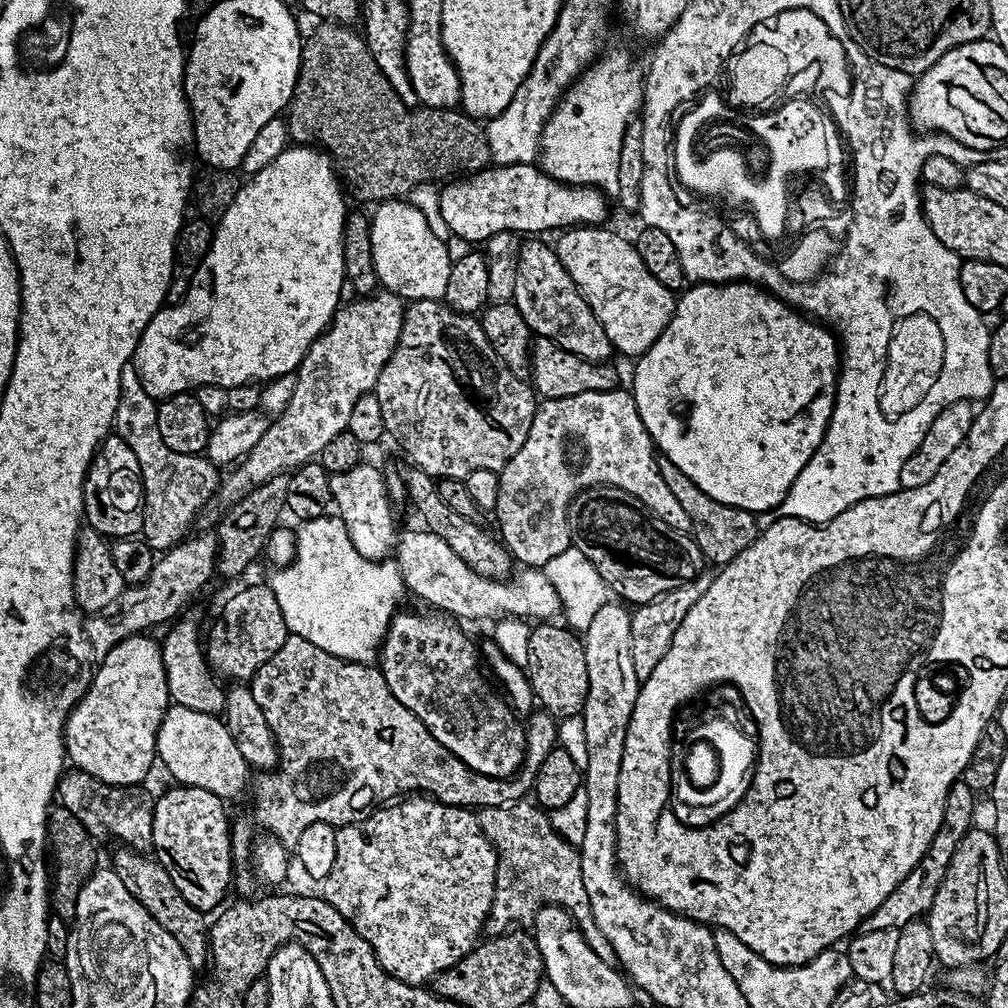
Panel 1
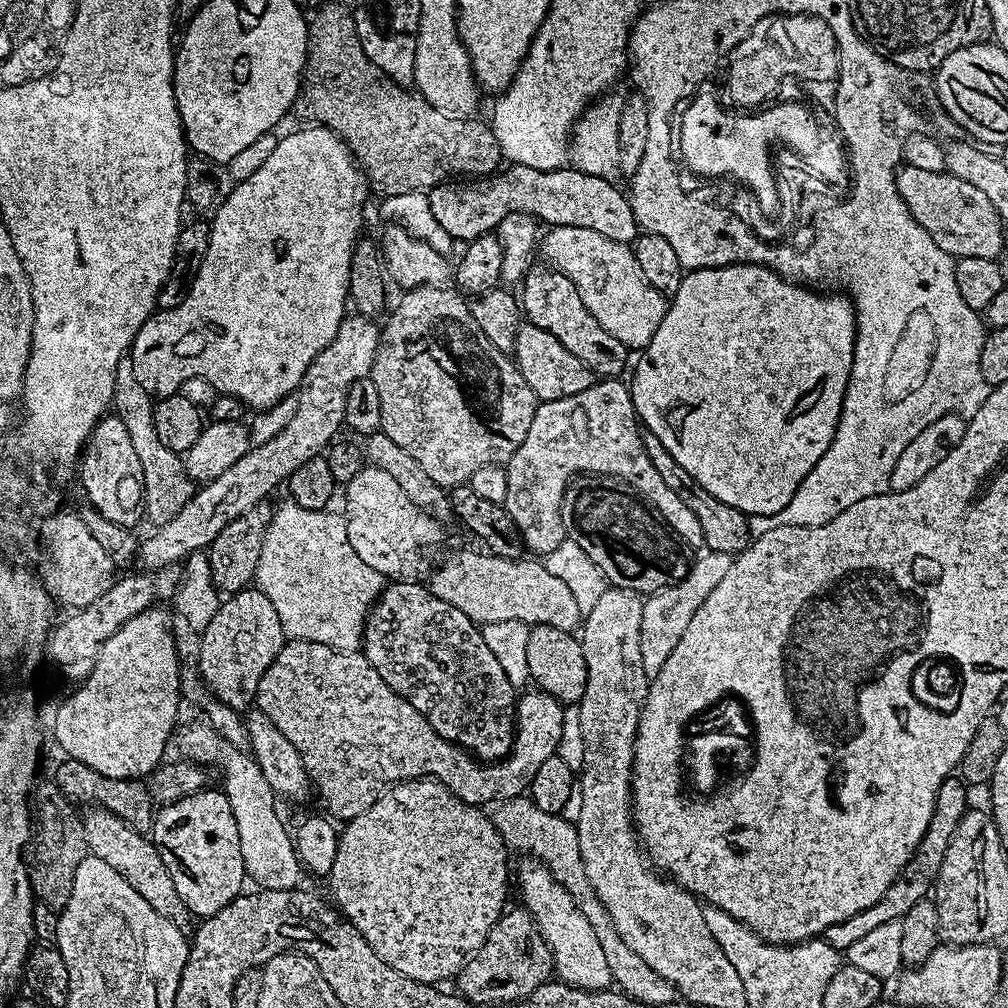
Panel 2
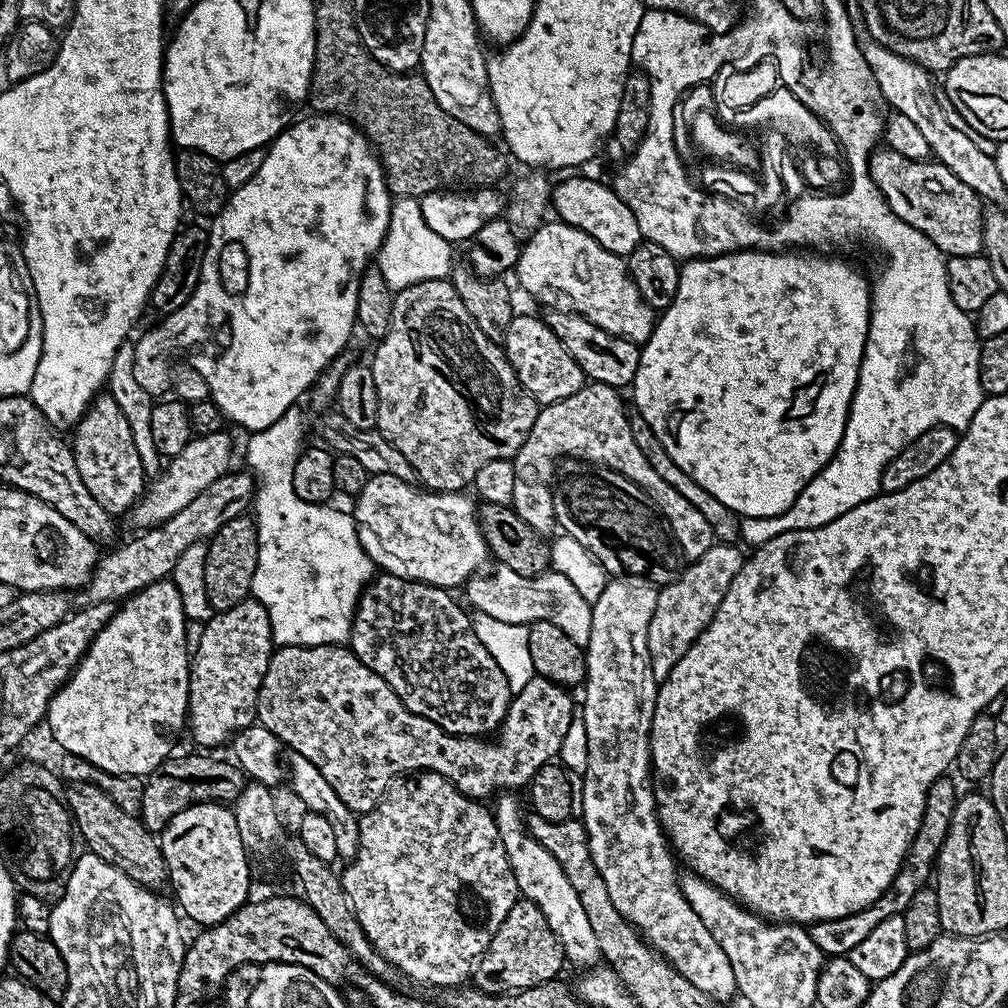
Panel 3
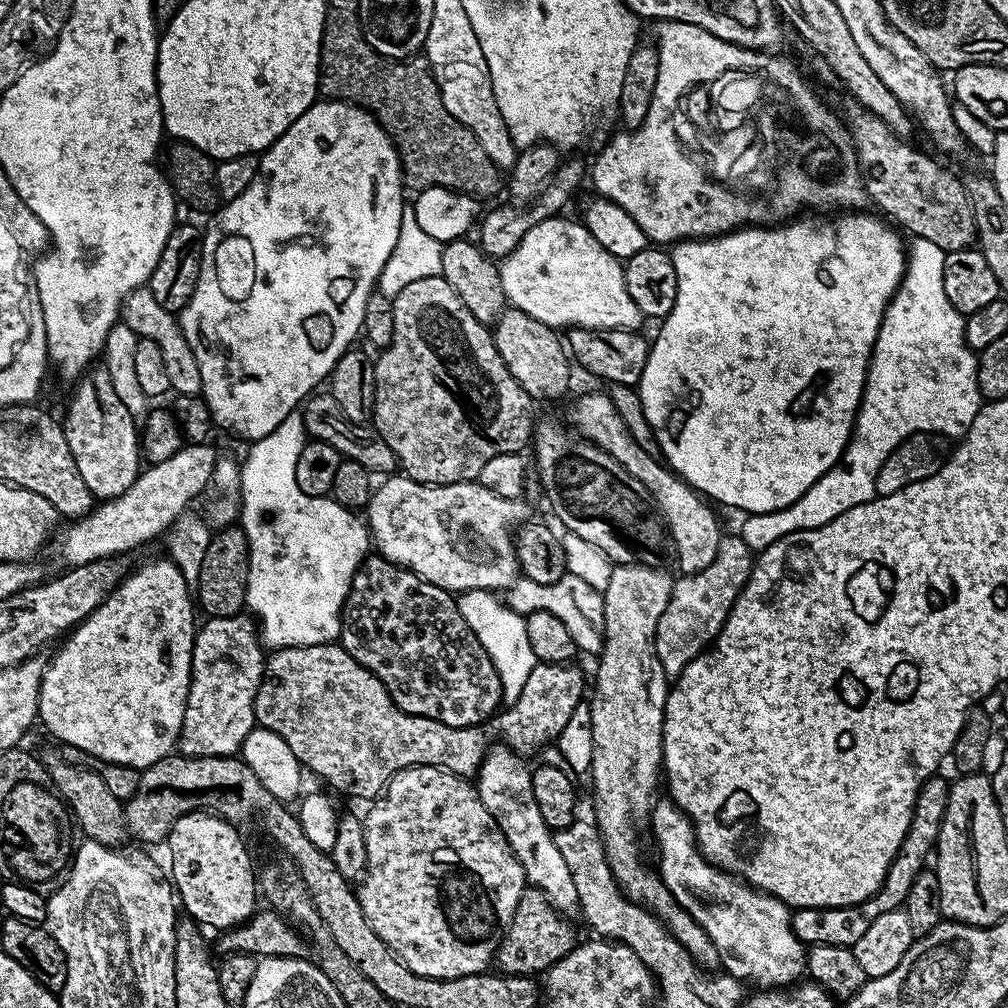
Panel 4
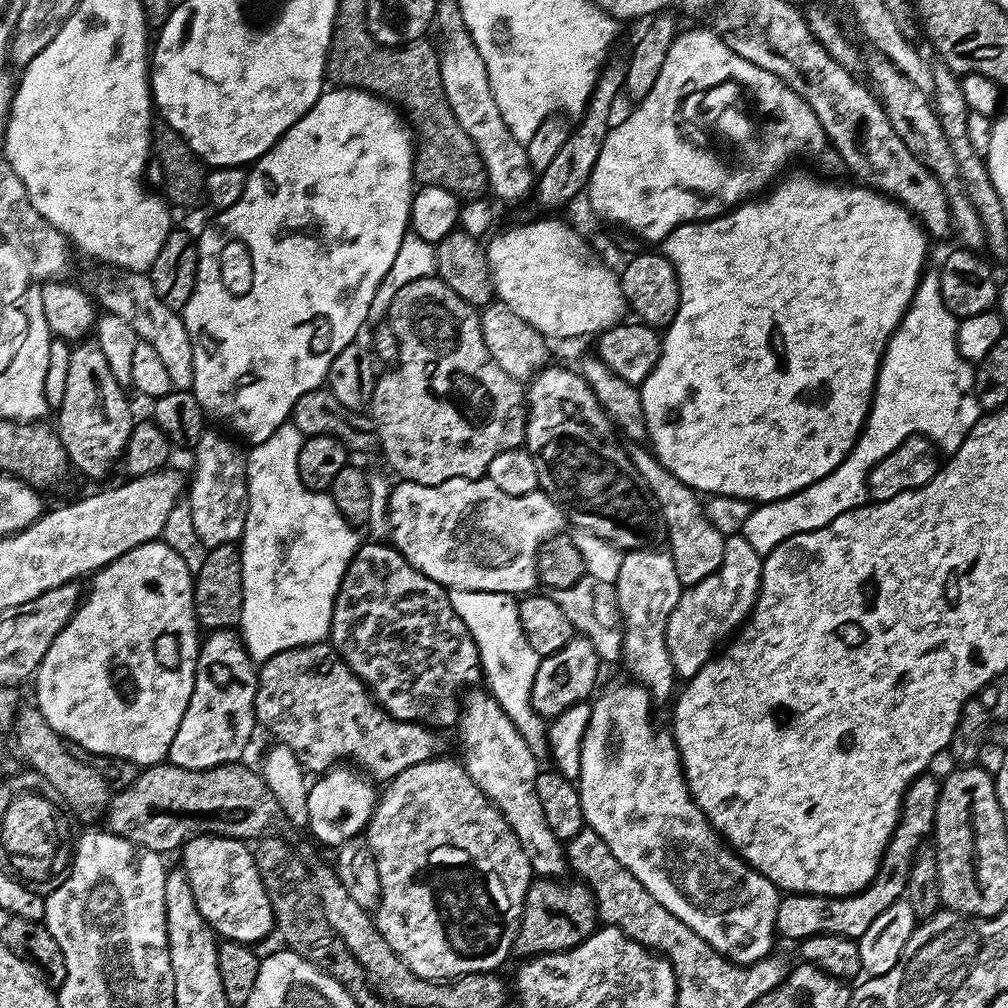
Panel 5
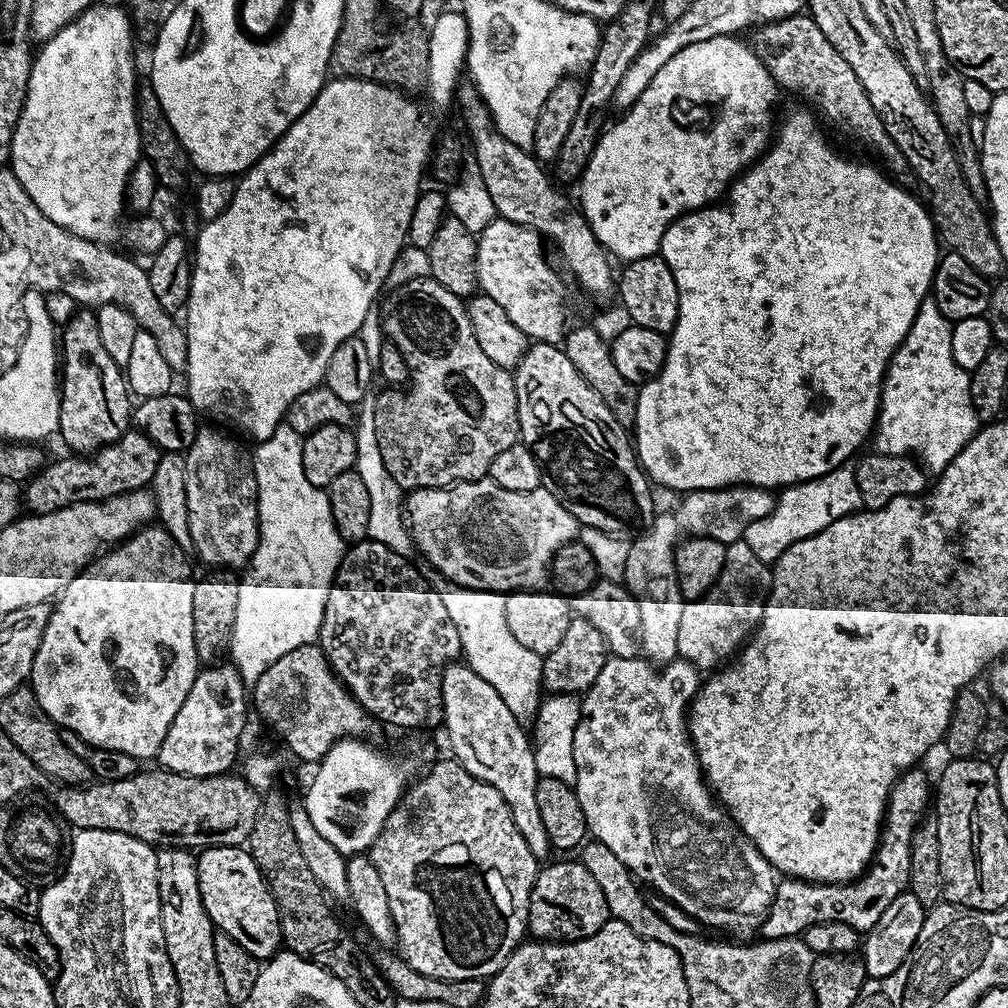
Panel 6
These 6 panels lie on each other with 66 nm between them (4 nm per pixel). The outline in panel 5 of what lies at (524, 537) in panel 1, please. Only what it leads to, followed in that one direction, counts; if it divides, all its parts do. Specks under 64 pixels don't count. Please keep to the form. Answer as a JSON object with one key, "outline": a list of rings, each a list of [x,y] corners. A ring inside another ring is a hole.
{"outline":[[[632,446],[627,449],[627,453],[632,465],[638,470],[638,474],[642,474],[646,486],[652,492],[653,501],[658,505],[660,519],[666,529],[666,540],[668,536],[666,548],[672,554],[676,577],[684,586],[702,582],[702,578],[714,574],[714,570],[722,566],[725,533],[712,524],[701,497],[678,478],[674,478],[670,470],[662,467],[647,447]]]}

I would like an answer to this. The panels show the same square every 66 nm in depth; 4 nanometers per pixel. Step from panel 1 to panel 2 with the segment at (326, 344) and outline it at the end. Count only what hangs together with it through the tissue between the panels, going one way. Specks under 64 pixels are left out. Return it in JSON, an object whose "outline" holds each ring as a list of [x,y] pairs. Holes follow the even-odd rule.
{"outline":[[[359,314],[345,315],[335,338],[310,362],[295,393],[296,409],[282,431],[268,440],[249,447],[248,452],[230,470],[218,478],[201,483],[192,497],[164,524],[159,525],[139,545],[139,563],[144,568],[170,568],[185,561],[189,553],[207,550],[225,526],[250,506],[269,499],[276,487],[283,485],[302,462],[321,455],[337,439],[336,431],[344,424],[346,394],[354,382],[371,377],[376,351],[380,345],[381,325]]]}

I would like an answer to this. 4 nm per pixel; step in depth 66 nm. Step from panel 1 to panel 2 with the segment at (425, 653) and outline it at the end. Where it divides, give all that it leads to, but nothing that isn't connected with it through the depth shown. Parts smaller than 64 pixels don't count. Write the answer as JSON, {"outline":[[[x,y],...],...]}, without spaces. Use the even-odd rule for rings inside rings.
{"outline":[[[416,582],[389,583],[384,591],[377,596],[375,604],[372,605],[369,611],[368,619],[364,621],[362,654],[368,659],[370,666],[374,670],[378,670],[378,674],[382,674],[384,681],[402,699],[410,702],[410,706],[414,706],[414,710],[418,710],[418,714],[422,714],[426,718],[426,722],[430,722],[430,726],[434,726],[434,730],[442,738],[446,738],[452,744],[459,744],[461,748],[467,750],[475,759],[481,762],[499,762],[505,759],[508,753],[512,751],[514,743],[512,715],[515,712],[517,715],[518,712],[517,689],[510,682],[510,678],[506,678],[506,670],[502,670],[502,665],[498,662],[498,658],[494,658],[494,650],[490,650],[490,646],[486,646],[483,631],[481,631],[475,622],[470,618],[466,618],[466,614],[462,614],[462,610],[458,610],[458,606],[450,606],[450,602],[442,602],[442,598],[438,598],[432,593],[431,587],[424,585],[423,588],[420,584],[412,583]]]}

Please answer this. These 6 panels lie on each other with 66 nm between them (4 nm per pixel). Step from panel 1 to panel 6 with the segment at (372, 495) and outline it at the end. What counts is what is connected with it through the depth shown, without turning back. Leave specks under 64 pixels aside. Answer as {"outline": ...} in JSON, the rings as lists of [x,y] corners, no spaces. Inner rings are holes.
{"outline":[[[491,478],[467,480],[451,488],[418,488],[407,493],[404,501],[406,527],[415,551],[421,552],[441,572],[444,579],[463,588],[483,592],[519,592],[544,590],[550,584],[552,558],[562,546],[573,543],[578,536],[574,514],[550,490],[543,486],[519,492],[498,486]]]}

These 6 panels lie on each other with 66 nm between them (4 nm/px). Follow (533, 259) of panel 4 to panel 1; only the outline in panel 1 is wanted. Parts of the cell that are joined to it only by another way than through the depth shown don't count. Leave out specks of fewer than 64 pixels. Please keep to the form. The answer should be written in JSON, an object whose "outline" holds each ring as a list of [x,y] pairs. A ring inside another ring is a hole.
{"outline":[[[608,226],[569,227],[559,236],[560,241],[554,244],[558,258],[586,298],[602,330],[606,330],[613,349],[631,358],[638,358],[650,350],[676,312],[677,297],[673,289],[662,286],[662,282],[646,270],[629,237],[627,240],[611,232]]]}

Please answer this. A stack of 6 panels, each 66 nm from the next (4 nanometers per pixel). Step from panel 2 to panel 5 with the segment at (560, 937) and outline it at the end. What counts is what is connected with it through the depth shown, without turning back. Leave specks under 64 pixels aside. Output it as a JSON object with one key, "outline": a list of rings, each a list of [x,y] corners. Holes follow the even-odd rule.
{"outline":[[[480,690],[469,691],[463,697],[462,711],[458,721],[460,740],[468,747],[464,756],[462,755],[463,766],[470,774],[470,778],[474,778],[478,790],[482,790],[482,794],[486,794],[486,798],[492,801],[492,805],[504,815],[506,822],[514,830],[533,873],[540,878],[563,877],[565,875],[563,872],[569,871],[565,845],[556,837],[554,830],[550,830],[550,826],[546,826],[546,814],[542,814],[542,802],[538,802],[538,794],[536,793],[538,762],[534,758],[534,754],[530,754],[530,749],[526,747],[522,734],[518,734],[514,722],[510,722],[510,718],[506,718],[502,706],[498,706],[492,693],[487,690],[476,691]]]}

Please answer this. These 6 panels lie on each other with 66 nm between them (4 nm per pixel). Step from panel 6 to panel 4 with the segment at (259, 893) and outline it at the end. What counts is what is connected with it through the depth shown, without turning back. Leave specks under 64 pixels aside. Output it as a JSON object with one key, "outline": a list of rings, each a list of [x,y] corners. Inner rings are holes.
{"outline":[[[191,812],[176,820],[166,847],[172,851],[172,876],[175,895],[189,917],[201,926],[227,930],[251,920],[258,905],[258,876],[252,872],[248,848],[239,836],[237,825],[229,824],[211,812]]]}

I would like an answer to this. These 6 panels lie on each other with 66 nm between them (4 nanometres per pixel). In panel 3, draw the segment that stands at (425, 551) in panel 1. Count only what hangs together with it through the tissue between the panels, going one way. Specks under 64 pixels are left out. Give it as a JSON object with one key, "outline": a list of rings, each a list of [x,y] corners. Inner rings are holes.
{"outline":[[[500,566],[497,572],[489,576],[477,574],[468,581],[466,591],[468,600],[476,607],[475,611],[482,616],[498,618],[498,622],[511,624],[532,624],[535,620],[554,622],[578,646],[587,649],[590,642],[590,622],[592,606],[589,600],[578,594],[574,582],[566,578],[566,574],[558,574],[554,570],[543,572],[540,576],[523,576],[514,574],[514,570]]]}

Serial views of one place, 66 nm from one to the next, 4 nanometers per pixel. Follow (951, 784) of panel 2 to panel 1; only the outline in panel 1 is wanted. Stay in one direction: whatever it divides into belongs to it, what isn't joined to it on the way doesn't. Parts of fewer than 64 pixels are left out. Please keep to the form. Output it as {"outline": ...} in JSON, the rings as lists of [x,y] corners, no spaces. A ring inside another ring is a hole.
{"outline":[[[963,778],[956,780],[954,786],[950,786],[942,814],[942,826],[938,826],[938,834],[934,834],[934,842],[930,842],[926,854],[920,859],[916,869],[906,874],[906,878],[902,878],[902,882],[898,882],[898,886],[894,886],[894,890],[886,894],[886,902],[882,902],[878,910],[874,910],[860,923],[860,932],[887,928],[900,929],[906,926],[906,922],[927,917],[928,911],[932,909],[934,894],[938,894],[938,886],[942,886],[942,878],[946,878],[946,870],[958,850],[958,844],[974,826],[975,820],[972,819],[976,816],[976,800],[978,800],[977,793],[972,792],[970,786],[966,786]]]}

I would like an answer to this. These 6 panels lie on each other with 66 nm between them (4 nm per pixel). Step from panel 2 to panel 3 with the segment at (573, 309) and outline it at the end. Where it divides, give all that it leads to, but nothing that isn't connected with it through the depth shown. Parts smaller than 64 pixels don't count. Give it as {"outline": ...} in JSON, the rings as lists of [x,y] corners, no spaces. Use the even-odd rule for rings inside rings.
{"outline":[[[575,310],[567,311],[547,313],[546,319],[550,330],[554,330],[562,346],[566,346],[570,358],[578,362],[578,366],[589,381],[605,384],[617,390],[627,389],[638,374],[641,345],[623,340],[621,336],[615,336],[594,326],[594,322],[590,322]]]}

